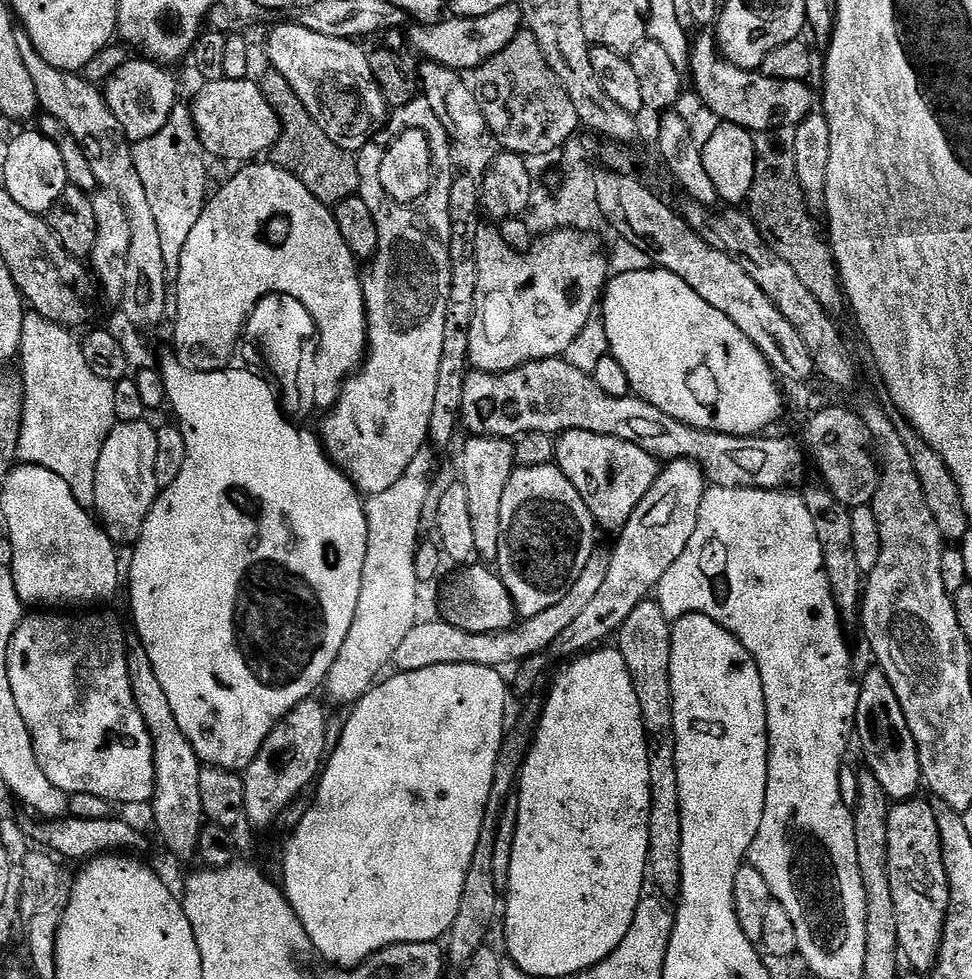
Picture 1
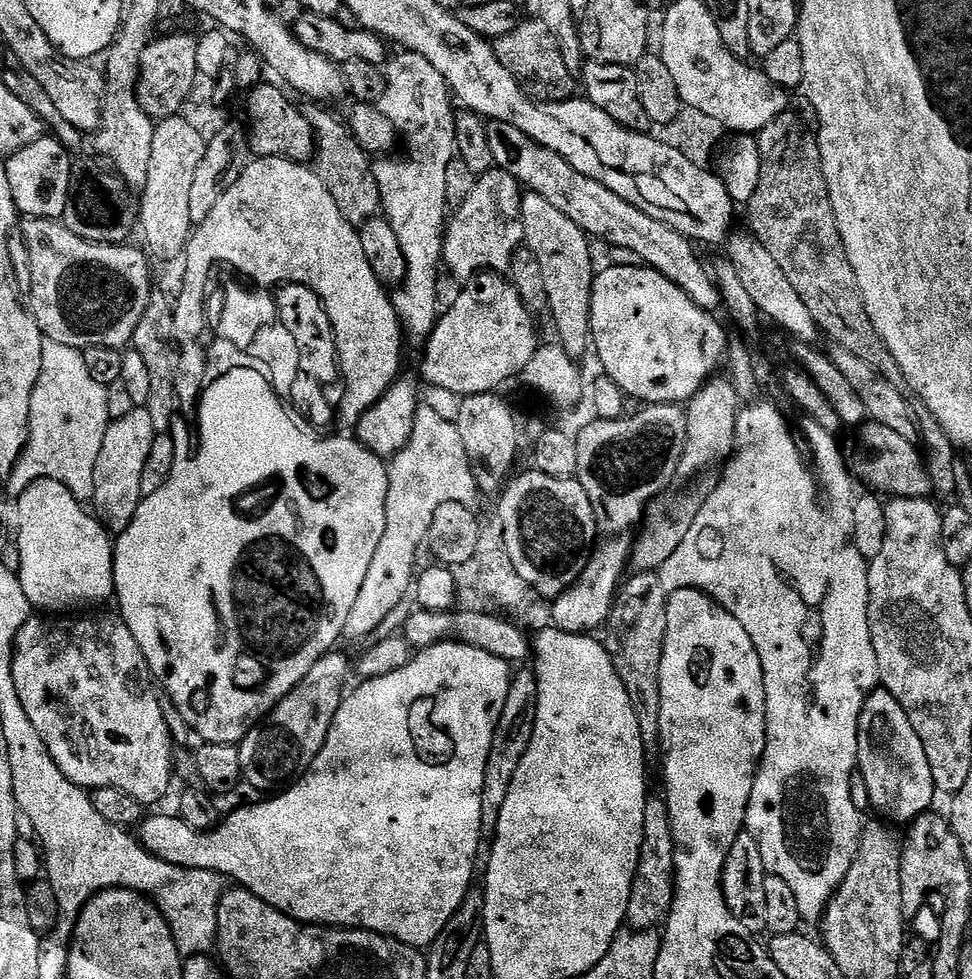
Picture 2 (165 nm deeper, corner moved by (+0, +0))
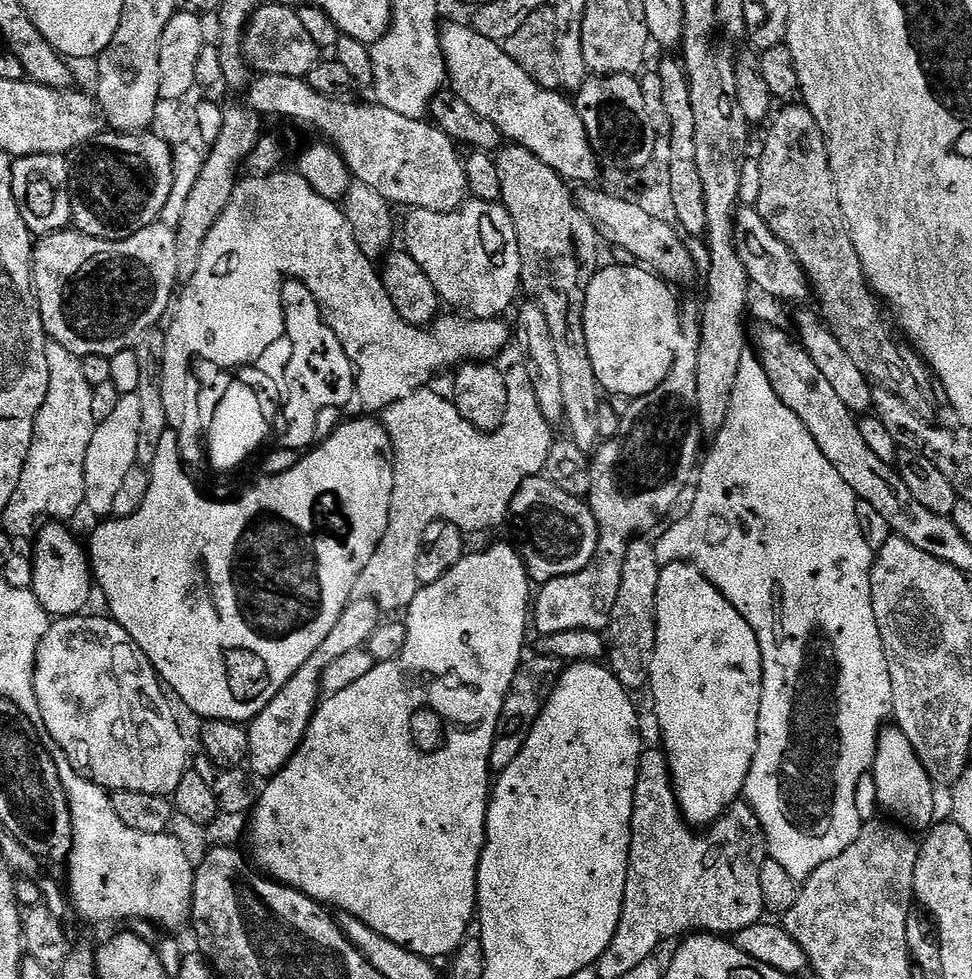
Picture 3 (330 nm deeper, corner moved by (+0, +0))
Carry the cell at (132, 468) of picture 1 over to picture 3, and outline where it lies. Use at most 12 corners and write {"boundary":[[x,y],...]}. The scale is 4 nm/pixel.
{"boundary":[[121,395],[96,425],[84,467],[84,502],[111,513],[137,467],[142,402]]}

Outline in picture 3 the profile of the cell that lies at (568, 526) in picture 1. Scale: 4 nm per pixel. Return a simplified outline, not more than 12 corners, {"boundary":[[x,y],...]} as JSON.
{"boundary":[[543,475],[508,514],[529,578],[542,586],[594,558],[591,508]]}

